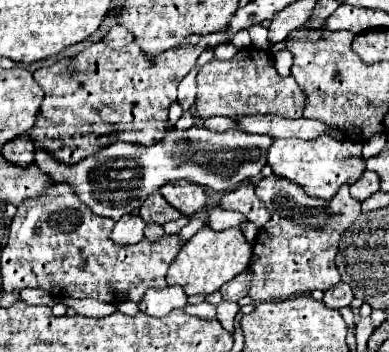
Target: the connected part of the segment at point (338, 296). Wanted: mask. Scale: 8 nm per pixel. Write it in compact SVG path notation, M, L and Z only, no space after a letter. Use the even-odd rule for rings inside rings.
M340 282L340 284L332 286L330 290L326 290L324 304L330 306L330 308L344 308L344 306L350 306L352 298L354 298L354 294L352 294L350 286L344 284L344 282Z

